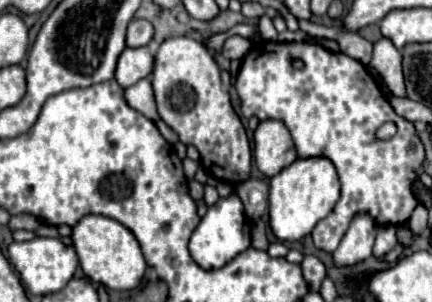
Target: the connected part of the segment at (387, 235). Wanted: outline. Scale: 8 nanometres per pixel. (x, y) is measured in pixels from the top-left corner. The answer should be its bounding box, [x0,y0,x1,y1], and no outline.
[372,226,396,258]

